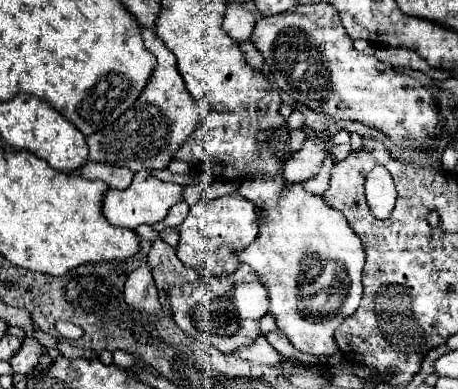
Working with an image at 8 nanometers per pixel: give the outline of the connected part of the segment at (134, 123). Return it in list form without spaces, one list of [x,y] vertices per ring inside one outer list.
[[[142,27],[142,39],[146,49],[158,61],[148,85],[142,89],[134,105],[112,125],[112,131],[98,131],[88,137],[90,161],[128,167],[134,173],[142,169],[166,169],[174,157],[174,151],[192,133],[202,115],[200,105],[190,97],[190,93],[186,93],[184,81],[176,67],[176,57],[170,53],[170,49],[166,49],[164,41],[146,27]]]

